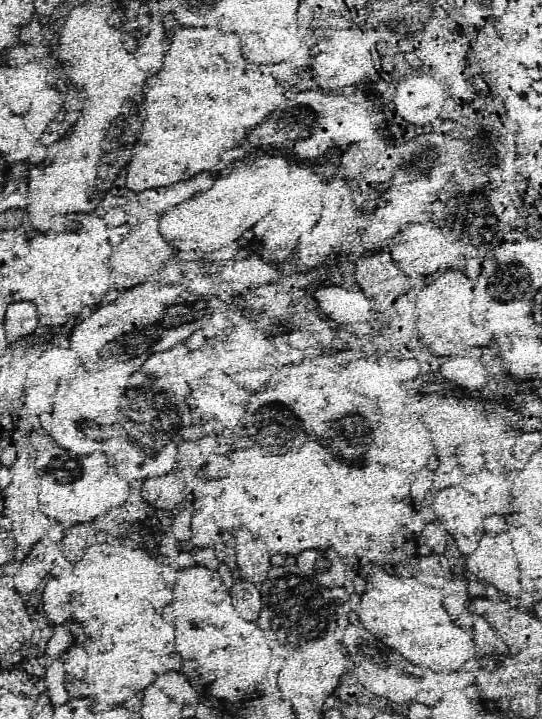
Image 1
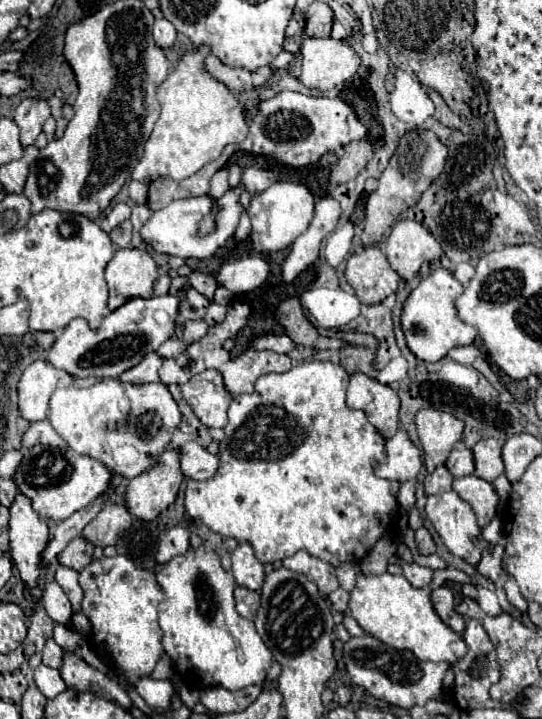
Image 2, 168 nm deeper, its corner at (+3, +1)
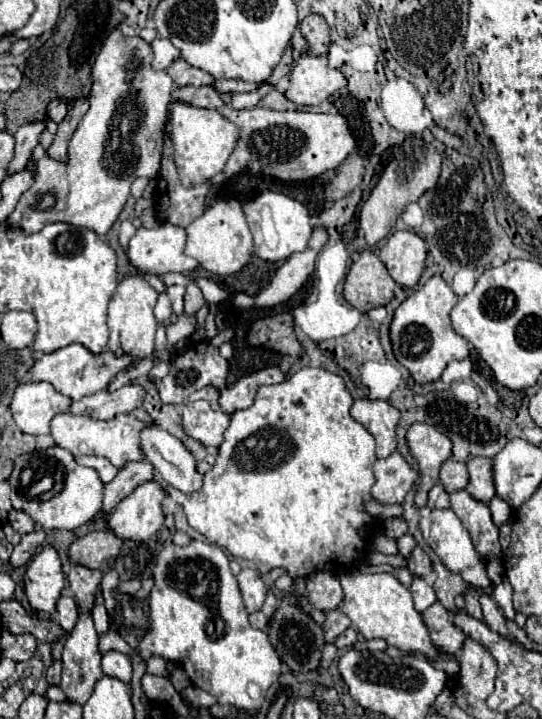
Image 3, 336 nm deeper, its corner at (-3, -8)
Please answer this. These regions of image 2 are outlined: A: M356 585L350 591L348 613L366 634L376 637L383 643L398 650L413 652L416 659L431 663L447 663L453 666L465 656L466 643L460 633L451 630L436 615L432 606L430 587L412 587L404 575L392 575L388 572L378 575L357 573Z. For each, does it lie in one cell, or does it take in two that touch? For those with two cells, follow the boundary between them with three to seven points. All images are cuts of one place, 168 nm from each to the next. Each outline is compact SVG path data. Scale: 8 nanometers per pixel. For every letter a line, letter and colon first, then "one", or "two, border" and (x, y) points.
A: one

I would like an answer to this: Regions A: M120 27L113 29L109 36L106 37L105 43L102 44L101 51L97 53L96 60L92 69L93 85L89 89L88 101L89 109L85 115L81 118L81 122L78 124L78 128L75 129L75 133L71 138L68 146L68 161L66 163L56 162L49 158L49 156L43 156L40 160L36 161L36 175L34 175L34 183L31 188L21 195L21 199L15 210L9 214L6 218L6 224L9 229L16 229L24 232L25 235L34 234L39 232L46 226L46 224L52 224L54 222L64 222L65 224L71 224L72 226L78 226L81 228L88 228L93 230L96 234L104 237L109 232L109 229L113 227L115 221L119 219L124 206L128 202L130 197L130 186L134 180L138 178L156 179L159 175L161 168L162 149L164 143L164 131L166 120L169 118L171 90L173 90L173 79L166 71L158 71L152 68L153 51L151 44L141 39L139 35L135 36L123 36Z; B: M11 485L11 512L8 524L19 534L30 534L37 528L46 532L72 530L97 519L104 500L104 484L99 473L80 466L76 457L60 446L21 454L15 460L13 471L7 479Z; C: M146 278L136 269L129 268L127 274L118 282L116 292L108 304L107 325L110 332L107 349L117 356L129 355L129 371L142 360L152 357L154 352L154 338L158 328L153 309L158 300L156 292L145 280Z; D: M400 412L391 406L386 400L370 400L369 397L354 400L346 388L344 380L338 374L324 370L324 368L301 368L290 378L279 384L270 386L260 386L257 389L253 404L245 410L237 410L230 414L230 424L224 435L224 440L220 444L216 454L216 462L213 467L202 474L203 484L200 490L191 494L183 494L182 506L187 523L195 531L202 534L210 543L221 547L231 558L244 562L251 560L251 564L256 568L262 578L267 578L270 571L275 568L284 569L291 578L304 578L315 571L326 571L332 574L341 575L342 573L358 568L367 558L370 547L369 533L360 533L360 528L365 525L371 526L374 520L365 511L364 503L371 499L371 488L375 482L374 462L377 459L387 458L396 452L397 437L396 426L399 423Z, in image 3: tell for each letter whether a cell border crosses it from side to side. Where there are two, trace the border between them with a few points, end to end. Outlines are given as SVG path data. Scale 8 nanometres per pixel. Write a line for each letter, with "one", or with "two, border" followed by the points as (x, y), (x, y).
A: one
B: two, border (12, 509), (24, 511), (37, 527)
C: one
D: two, border (354, 400), (350, 405), (349, 414), (374, 439), (374, 453), (378, 458)

